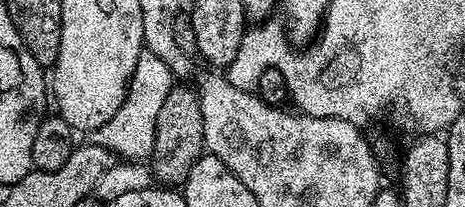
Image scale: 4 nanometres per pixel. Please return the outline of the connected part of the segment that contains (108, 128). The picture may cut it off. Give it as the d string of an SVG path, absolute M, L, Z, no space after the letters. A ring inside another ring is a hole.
M144 49L136 61L136 69L130 78L130 85L126 88L126 96L120 109L116 109L116 113L112 113L112 117L108 117L104 125L89 132L89 142L108 149L122 161L149 160L156 141L156 117L160 117L160 108L175 85L174 75L164 65L164 61L160 61L156 53Z

